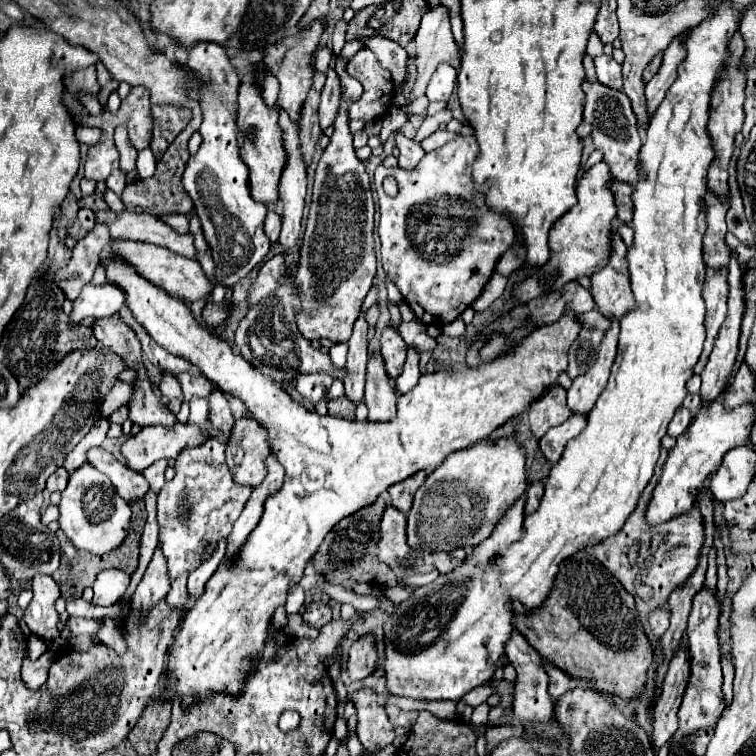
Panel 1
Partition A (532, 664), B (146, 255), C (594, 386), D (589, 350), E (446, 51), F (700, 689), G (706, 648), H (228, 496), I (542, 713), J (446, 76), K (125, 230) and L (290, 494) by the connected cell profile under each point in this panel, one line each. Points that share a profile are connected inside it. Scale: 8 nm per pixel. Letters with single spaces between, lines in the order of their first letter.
A I
B
C
D
E
F G
H
J
K
L

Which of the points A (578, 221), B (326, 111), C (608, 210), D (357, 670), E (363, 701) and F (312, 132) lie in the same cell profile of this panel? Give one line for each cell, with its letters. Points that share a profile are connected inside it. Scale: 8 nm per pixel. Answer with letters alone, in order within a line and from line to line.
A C
B
D
E
F

